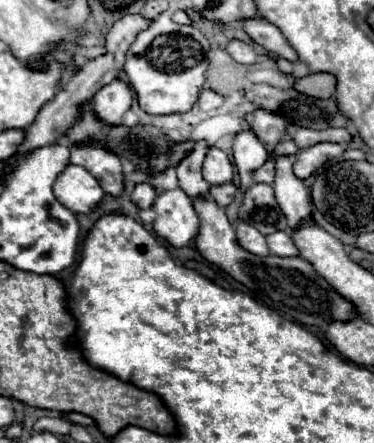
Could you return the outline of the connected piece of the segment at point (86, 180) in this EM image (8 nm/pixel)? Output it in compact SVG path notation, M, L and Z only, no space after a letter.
M69 164L69 168L57 176L53 192L71 212L91 212L105 194L97 178L89 170L75 164Z

